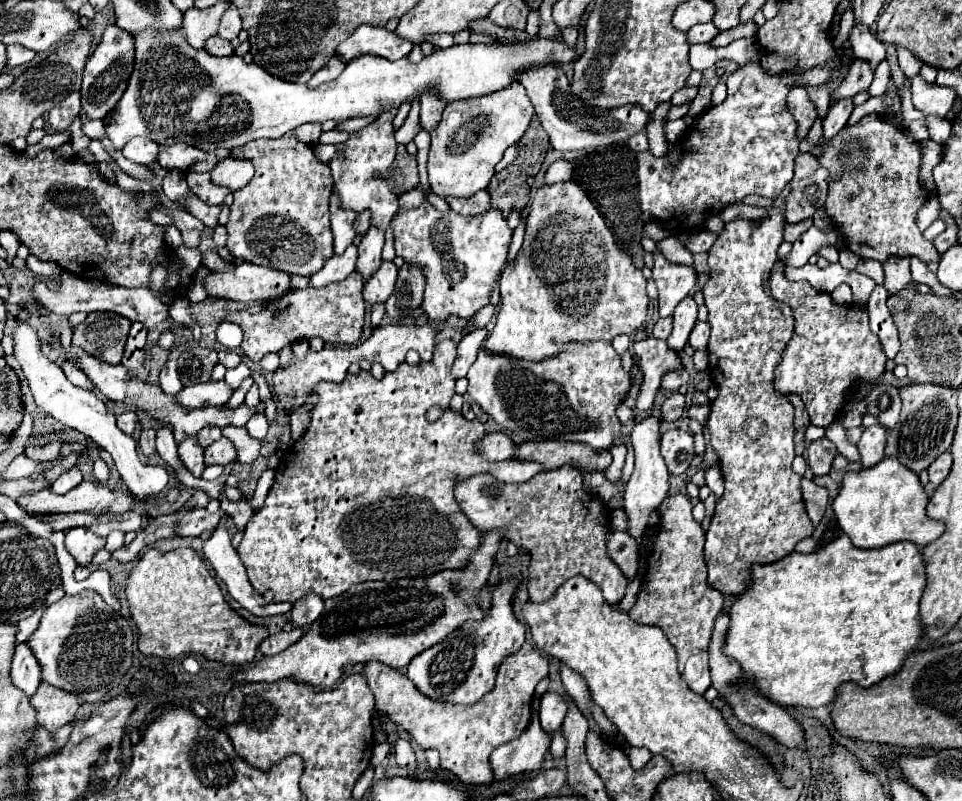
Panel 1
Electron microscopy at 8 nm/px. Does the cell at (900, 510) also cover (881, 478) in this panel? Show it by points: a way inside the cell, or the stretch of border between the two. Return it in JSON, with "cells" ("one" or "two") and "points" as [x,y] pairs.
{"cells":"one","points":[[892,490]]}

